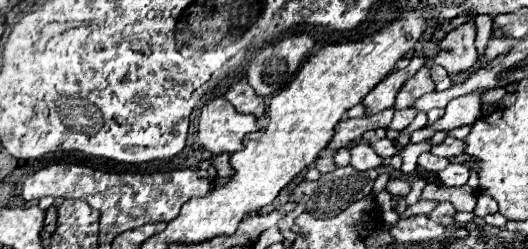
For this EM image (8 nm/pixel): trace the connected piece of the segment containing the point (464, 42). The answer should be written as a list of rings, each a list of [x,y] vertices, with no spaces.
[[[466,22],[462,26],[454,28],[440,42],[440,52],[434,58],[434,64],[446,68],[446,72],[450,76],[470,70],[478,60],[478,54],[474,48],[474,38],[476,38],[476,26],[472,22]]]

